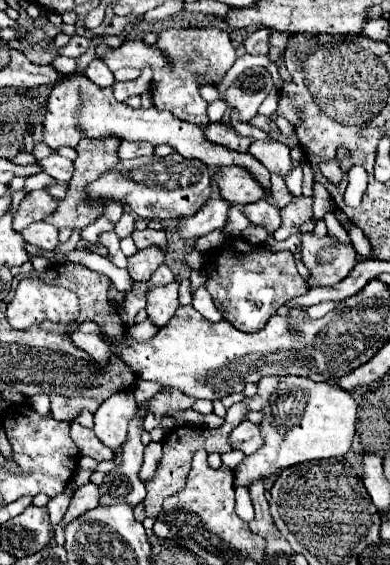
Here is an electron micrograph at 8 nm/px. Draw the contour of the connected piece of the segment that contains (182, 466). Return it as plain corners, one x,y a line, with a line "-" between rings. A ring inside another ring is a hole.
266,376
266,378
262,378
262,380
256,384
256,386
258,386
256,396
246,398
246,400
234,404
232,408
228,408
228,414
226,414
224,424
222,424
220,428
216,428
216,430
178,426
178,428
172,428
172,430
168,432
168,436
166,436
166,440
164,440
164,456
162,456
162,460
160,460
160,464
158,464
154,476
144,482
144,486
146,486
146,490
148,490
148,496
146,496
144,502
142,502
142,504
144,504
144,510
146,510
146,516
156,518
158,512
162,510
164,498
168,498
168,496
172,496
174,492
180,492
180,490
184,488
186,476
188,476
188,472
190,472
192,456
194,456
198,450
206,450
208,454
212,454
212,452
220,452
220,454
222,454
222,452
230,452
230,450
232,450
230,444
228,444
230,432
234,430
234,426
238,426
242,420
246,420
246,412
250,412
250,410
260,410
260,408
266,404
266,398
270,398
270,394
274,392
278,380
280,380
280,376

